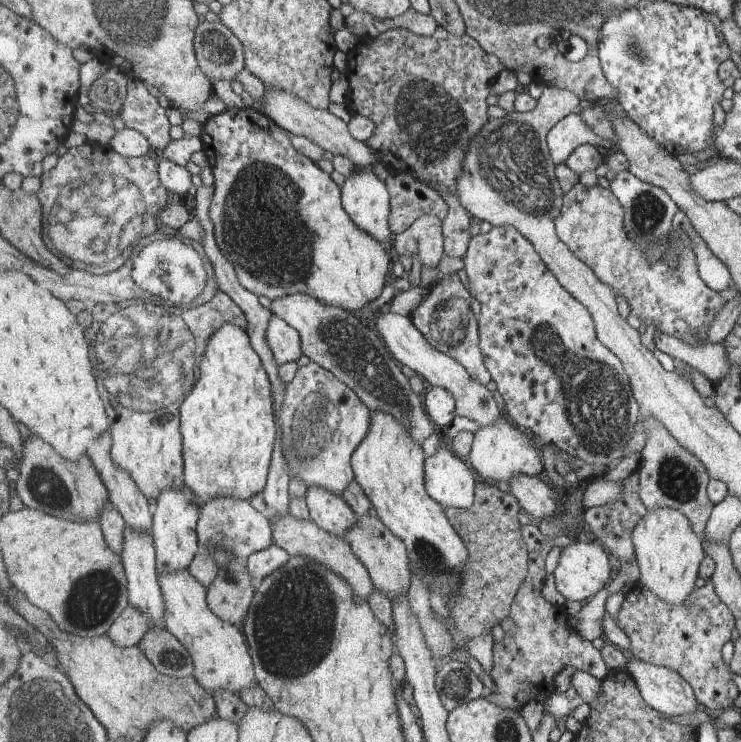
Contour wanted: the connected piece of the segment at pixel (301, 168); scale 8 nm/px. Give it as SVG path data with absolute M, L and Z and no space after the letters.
M251 107L230 108L222 113L212 115L202 128L202 139L205 142L205 154L209 156L209 162L213 166L212 172L215 178L216 191L210 206L210 215L215 225L216 241L223 254L235 265L241 284L251 292L263 296L267 294L270 300L279 298L283 294L295 294L296 292L311 293L311 296L317 297L326 305L335 305L347 310L347 314L353 311L361 312L366 309L369 302L377 300L383 292L385 285L390 283L387 280L389 268L393 268L389 252L379 239L376 239L370 232L362 229L346 211L342 203L342 188L331 178L331 174L323 172L311 158L308 158L303 152L297 150L291 142L291 131L284 129L277 124L264 111Z

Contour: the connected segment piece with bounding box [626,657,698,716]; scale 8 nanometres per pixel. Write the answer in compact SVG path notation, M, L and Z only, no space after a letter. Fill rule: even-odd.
M634 657L626 670L636 680L642 697L653 709L671 716L696 711L698 700L694 688L676 670Z

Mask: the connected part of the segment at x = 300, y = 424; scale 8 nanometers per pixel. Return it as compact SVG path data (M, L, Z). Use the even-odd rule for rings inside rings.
M310 361L304 367L299 368L295 378L288 384L282 413L277 414L279 427L282 428L284 434L282 443L290 462L291 478L295 476L295 488L307 494L311 485L321 485L342 496L356 478L352 456L370 430L372 415L373 411L367 404L355 394L352 388L339 380L334 372L323 368L323 365L315 361Z

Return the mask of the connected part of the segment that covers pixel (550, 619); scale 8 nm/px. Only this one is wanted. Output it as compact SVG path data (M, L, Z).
M523 525L523 538L527 541L530 550L530 562L526 582L519 589L511 606L510 618L516 624L516 632L513 637L510 634L505 635L503 640L494 646L491 675L498 688L494 692L488 691L485 694L485 697L495 701L498 705L506 709L517 709L518 711L521 711L521 708L531 700L543 703L550 698L555 690L555 676L559 676L559 672L563 672L567 666L573 666L577 671L590 672L595 678L602 681L610 675L609 665L603 658L601 650L572 628L570 609L567 606L550 604L543 596L543 584L545 584L545 576L547 576L545 560L547 560L549 552L553 550L553 546L556 546L554 538L541 534L538 527L531 525Z

